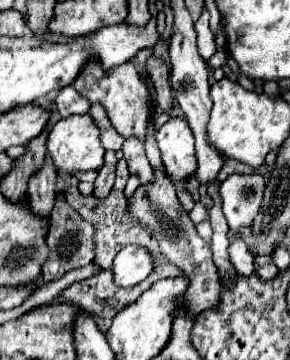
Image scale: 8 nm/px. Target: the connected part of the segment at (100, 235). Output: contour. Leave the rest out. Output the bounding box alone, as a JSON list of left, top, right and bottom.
[66,159,162,269]

